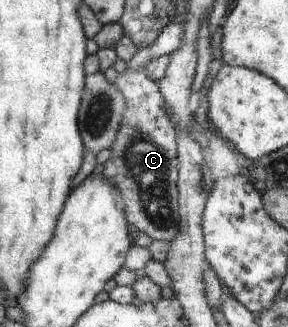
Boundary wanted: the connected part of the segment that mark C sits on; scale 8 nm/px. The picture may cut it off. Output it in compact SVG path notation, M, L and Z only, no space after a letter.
M126 69L117 76L114 85L125 98L126 110L111 146L112 155L104 164L101 178L112 182L119 189L125 202L126 217L135 232L146 232L153 241L171 242L179 233L179 190L176 190L179 162L176 160L176 132L164 110L165 98L162 98L163 93L158 90L156 81L148 78L144 69Z

